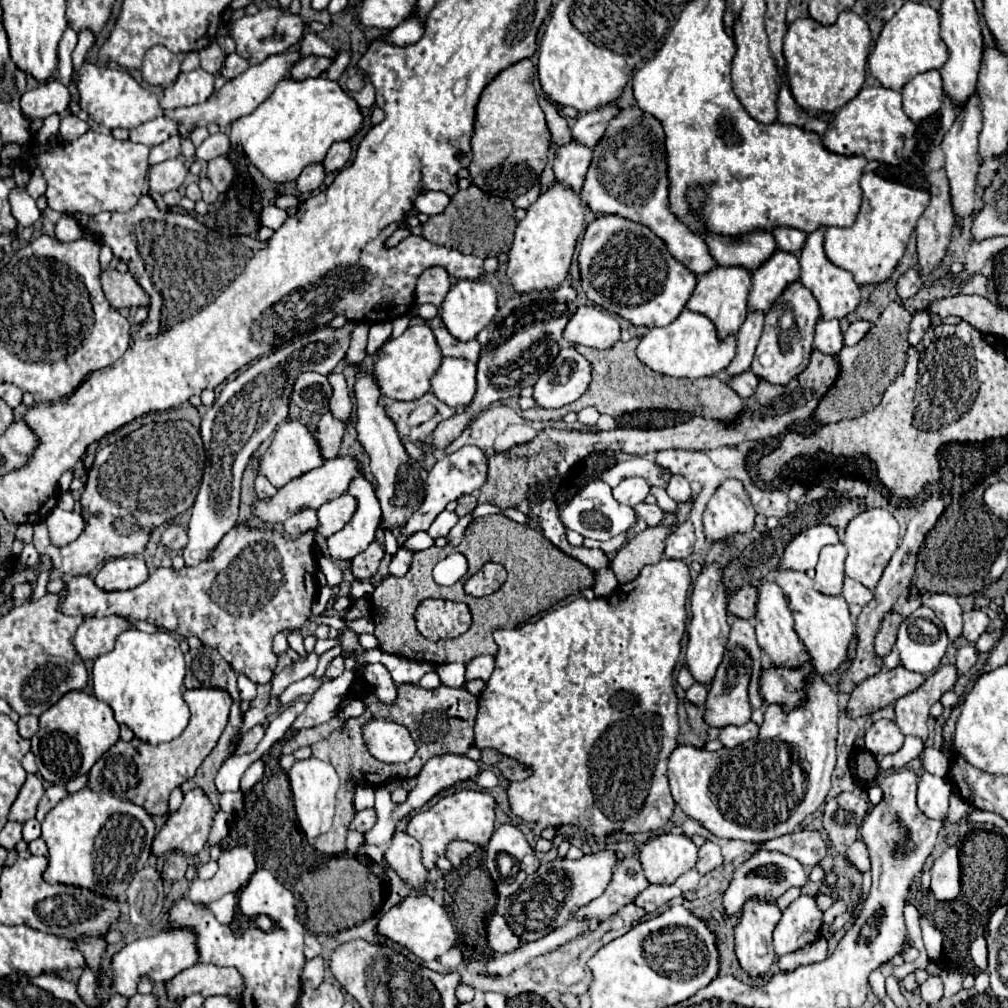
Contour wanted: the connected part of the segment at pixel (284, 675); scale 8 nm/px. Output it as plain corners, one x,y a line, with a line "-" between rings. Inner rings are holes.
313,652
313,654
309,654
307,656
307,660
303,662
303,664
289,664
289,666
285,666
279,674
275,674
275,678
271,680
271,684
273,684
273,688
271,688
271,696
279,696
291,682
297,682
297,680
301,680
301,678
307,678
309,674
313,674
315,672
315,668
317,668
317,662
319,662
319,656

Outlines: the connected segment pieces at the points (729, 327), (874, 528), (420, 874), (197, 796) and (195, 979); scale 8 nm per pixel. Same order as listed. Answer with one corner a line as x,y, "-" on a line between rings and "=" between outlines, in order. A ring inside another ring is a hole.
715,266
709,272
697,276
697,286
685,308
711,318
711,322
719,330
719,336
725,338
729,334
735,334
743,324
743,316
747,316
749,290
751,290
751,274
743,266
=
869,508
865,512
861,512
859,516
855,516
847,530
845,530
845,538
843,544
847,548
847,558
845,558
845,576
861,582
863,586
867,586
869,590
875,588
875,584
879,582
885,566
889,564
893,552
899,546
899,524
893,518
893,514
885,508
=
395,832
389,850
385,850
389,866
397,876
407,882
415,892
421,892
427,884
427,870
421,864
421,848
415,838
405,832
=
193,788
183,796
183,804
179,806
177,812
169,812
165,826
157,832
153,844
151,844
151,854
161,858
165,852
173,852
173,850
181,850
185,854
199,854
203,850
203,846
207,844
207,836
211,832
211,824
213,824
213,816
215,816
215,808
209,800
209,796
201,790
201,788
=
199,962
195,966
179,972
169,982
167,992
173,1000
199,992
205,998
225,994
231,1000
239,1002
241,994
243,994
243,976
239,974
237,968
221,968
215,964

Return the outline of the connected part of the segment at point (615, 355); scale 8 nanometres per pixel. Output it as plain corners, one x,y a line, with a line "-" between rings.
631,338
629,342
619,340
607,350
575,346
593,364
593,382
591,382
589,390
579,400
575,400
573,404
567,404
563,408
545,410
545,408
537,406
537,408
521,412
521,416
525,420
547,422
547,420
559,420
569,410
579,412
585,406
595,406
601,414
609,414
609,416
621,416
625,412
635,412
635,410
643,410
643,408
671,408
671,410
685,410
685,412
701,414
705,418
731,422
737,418
737,414
743,412
743,408
745,408
743,400
737,396
737,392
725,380
721,380
717,376
687,380
687,378
671,378
671,376
657,374
635,356
637,346
639,346
639,338

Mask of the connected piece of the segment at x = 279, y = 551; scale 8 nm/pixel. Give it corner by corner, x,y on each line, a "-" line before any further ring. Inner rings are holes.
237,524
219,544
217,554
211,560
201,562
195,568
157,568
149,580
131,590
101,590
91,576
75,576
67,584
67,598
61,604
65,614
77,616
125,616
133,620
145,620
167,632
175,632
183,638
197,636
205,646
215,648
235,672
243,672
255,684
267,684
273,678
277,666
277,656
271,652
273,638
277,632
299,630
309,620
311,604
317,596
317,560
313,554
313,532
299,536
297,540
287,540
281,532
271,528
257,528
247,524

